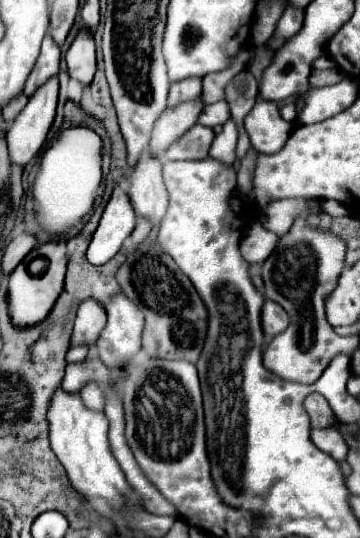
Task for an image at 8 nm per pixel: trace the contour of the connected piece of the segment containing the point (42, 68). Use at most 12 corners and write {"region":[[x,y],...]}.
{"region":[[46,34],[24,94],[30,98],[58,74],[60,48]]}

